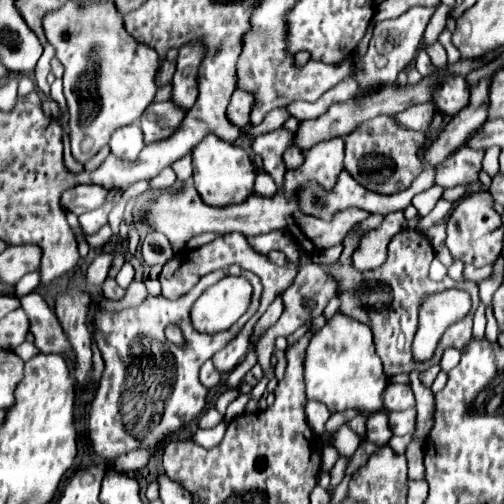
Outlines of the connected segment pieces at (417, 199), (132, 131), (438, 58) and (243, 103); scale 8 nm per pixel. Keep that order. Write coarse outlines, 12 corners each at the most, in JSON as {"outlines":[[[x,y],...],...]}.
{"outlines":[[[444,186],[432,188],[416,194],[412,206],[420,216],[434,208],[442,198]],[[138,124],[112,134],[112,154],[136,160],[144,148]],[[438,42],[426,52],[436,68],[444,68],[446,50]],[[236,90],[228,118],[240,128],[250,122],[254,96]]]}

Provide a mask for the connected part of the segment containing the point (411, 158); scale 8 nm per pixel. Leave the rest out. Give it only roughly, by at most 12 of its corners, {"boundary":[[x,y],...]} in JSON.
{"boundary":[[390,116],[346,138],[346,170],[378,194],[422,172],[426,134]]}

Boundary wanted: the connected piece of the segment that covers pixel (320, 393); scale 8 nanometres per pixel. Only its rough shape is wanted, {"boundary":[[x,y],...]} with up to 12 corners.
{"boundary":[[342,312],[306,349],[308,400],[378,412],[372,328]]}

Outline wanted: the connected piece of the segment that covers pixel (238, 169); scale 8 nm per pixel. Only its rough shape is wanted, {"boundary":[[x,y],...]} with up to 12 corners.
{"boundary":[[214,134],[192,150],[194,186],[208,206],[244,202],[254,164]]}

